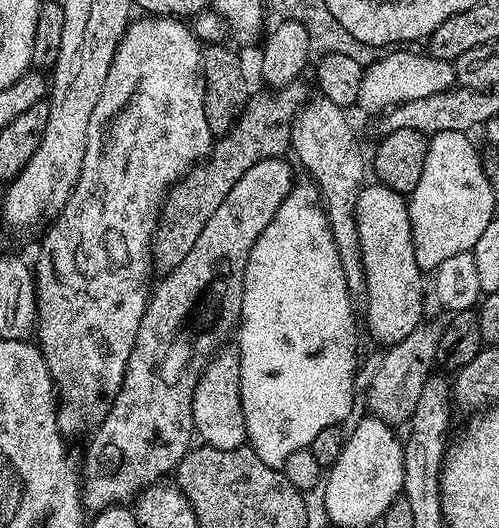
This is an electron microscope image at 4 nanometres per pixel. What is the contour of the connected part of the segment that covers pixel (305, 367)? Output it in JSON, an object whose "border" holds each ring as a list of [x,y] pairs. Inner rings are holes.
{"border":[[[296,182],[291,188],[289,197],[281,201],[273,221],[265,225],[265,233],[257,237],[241,276],[241,294],[237,312],[237,324],[239,323],[237,346],[241,357],[241,409],[245,413],[247,443],[255,450],[257,457],[265,461],[265,465],[277,468],[282,468],[283,462],[293,453],[308,450],[313,437],[317,437],[321,429],[340,426],[343,419],[348,416],[357,394],[357,387],[355,387],[355,315],[351,312],[353,300],[347,291],[345,273],[341,270],[341,257],[337,257],[337,245],[333,241],[333,233],[327,220],[327,213],[323,209],[319,188],[314,182],[306,182]]]}

